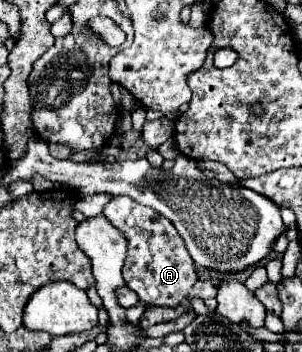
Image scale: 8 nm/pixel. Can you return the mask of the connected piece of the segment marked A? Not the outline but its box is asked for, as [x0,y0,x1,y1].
[103,196,197,306]

